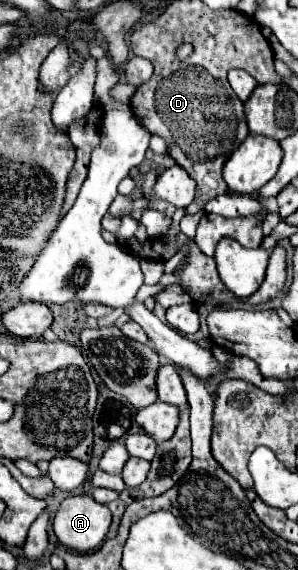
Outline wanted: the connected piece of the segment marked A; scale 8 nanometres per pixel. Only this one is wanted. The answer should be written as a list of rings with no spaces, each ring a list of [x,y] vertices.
[[[90,495],[66,497],[54,517],[54,533],[58,541],[74,551],[94,551],[110,529],[112,515],[106,505],[96,503]]]

